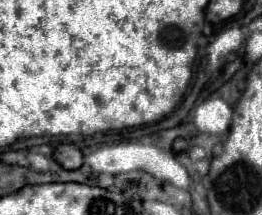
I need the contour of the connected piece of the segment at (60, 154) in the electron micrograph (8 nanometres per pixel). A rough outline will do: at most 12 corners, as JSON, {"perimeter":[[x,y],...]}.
{"perimeter":[[71,143],[59,145],[53,153],[61,167],[79,169],[83,155]]}

